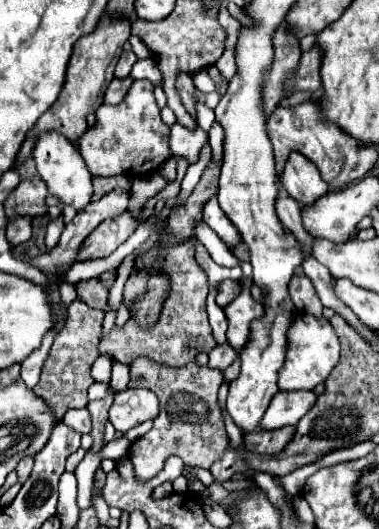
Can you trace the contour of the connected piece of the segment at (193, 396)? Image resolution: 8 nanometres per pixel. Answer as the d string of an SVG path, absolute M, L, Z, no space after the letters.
M145 357L131 363L129 387L143 387L159 397L159 417L153 421L153 429L139 437L131 449L129 457L139 481L153 479L169 455L179 455L185 465L209 469L219 457L223 457L229 447L229 435L225 431L221 407L217 401L219 385L223 383L223 373L209 367L199 367L195 363L181 369L171 369L167 365L157 365Z

